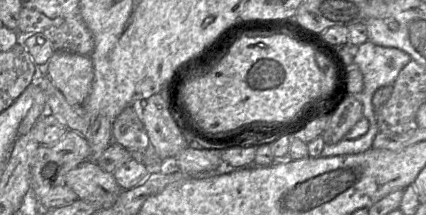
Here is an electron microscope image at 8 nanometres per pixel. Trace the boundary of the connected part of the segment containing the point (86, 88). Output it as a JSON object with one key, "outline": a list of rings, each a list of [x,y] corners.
{"outline":[[[54,51],[40,71],[50,78],[53,85],[72,105],[81,106],[91,92],[94,68],[89,56]]]}

